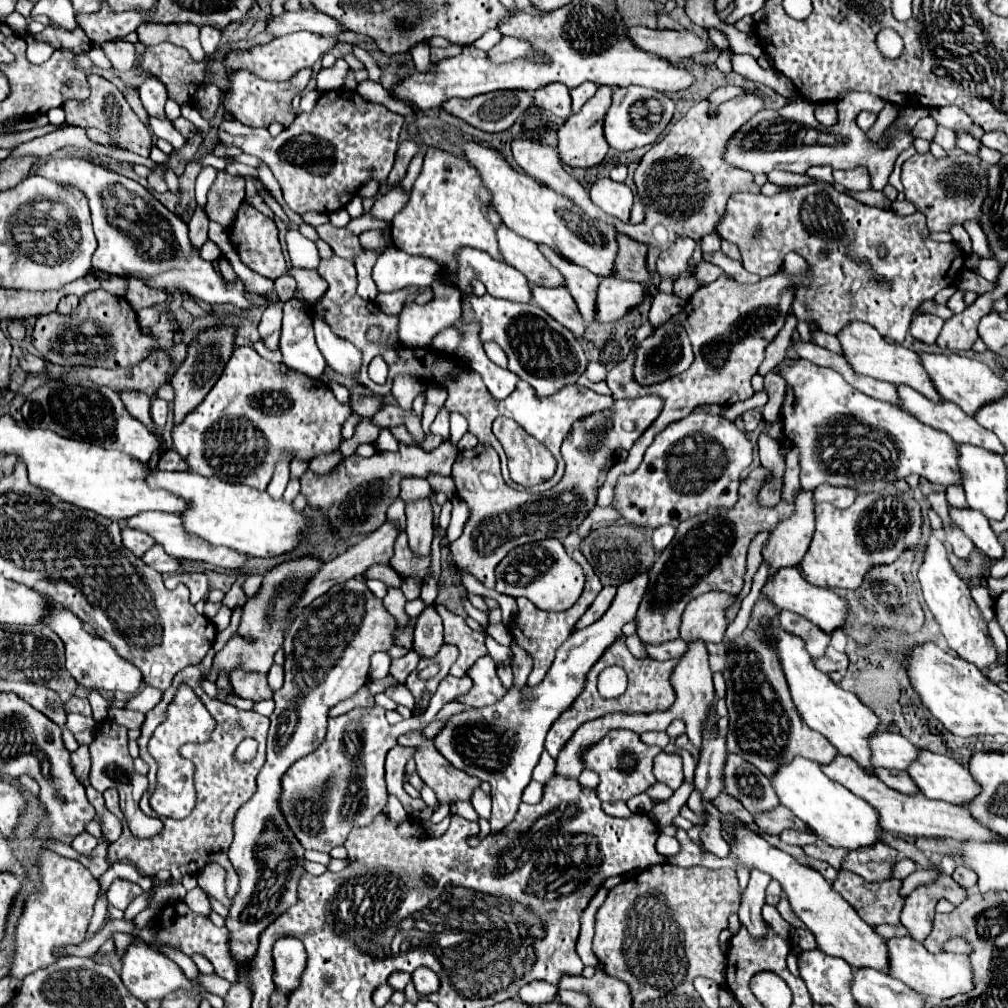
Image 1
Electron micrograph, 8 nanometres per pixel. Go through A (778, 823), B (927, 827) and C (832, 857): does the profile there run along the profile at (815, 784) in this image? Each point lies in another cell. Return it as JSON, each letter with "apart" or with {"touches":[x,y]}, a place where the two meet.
{"A":{"touches":[794,815]},"B":{"touches":[854,794]},"C":{"touches":[832,845]}}

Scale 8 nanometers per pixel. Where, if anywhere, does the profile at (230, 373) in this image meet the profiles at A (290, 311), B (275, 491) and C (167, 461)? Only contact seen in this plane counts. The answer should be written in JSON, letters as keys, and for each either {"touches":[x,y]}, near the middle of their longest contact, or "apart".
{"A":{"touches":[300,372]},"B":{"touches":[275,467]},"C":{"touches":[182,458]}}

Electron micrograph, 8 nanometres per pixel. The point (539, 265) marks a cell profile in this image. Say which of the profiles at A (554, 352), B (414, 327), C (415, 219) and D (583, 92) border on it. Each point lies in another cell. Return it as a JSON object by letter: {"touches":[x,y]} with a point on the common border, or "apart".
{"A":"apart","B":"apart","C":{"touches":[497,243]},"D":"apart"}

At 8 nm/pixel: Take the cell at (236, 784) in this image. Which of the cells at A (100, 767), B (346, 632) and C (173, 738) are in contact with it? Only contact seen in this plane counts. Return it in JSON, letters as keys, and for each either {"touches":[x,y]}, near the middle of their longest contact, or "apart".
{"A":{"touches":[143,837]},"B":{"touches":[242,805]},"C":{"touches":[181,746]}}

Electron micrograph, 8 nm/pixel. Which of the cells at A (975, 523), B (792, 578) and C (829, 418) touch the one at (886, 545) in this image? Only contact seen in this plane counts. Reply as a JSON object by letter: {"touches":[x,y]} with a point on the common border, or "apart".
{"A":"apart","B":{"touches":[810,582]},"C":{"touches":[875,491]}}

